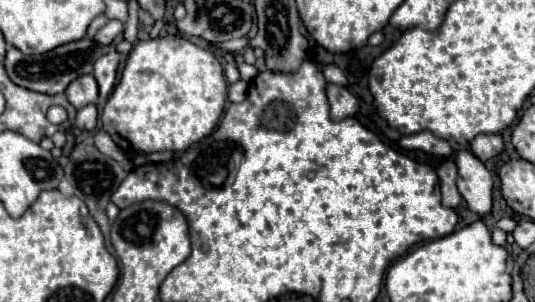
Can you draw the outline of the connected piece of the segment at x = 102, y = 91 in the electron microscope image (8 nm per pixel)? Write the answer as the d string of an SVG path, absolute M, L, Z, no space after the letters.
M115 49L95 61L93 77L97 79L97 85L99 85L99 105L103 105L107 101L107 97L115 85L117 67L119 67L119 53Z

